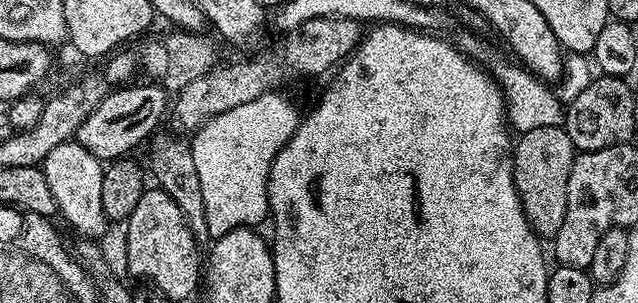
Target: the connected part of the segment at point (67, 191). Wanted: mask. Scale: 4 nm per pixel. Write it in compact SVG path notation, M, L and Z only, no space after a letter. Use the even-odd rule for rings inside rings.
M73 139L58 143L58 147L54 147L54 151L46 154L42 168L46 175L46 183L50 187L50 195L54 195L56 213L59 216L64 216L80 232L81 238L100 239L100 236L110 228L108 216L102 211L102 179L104 178L105 166L100 158L90 155L90 151L86 151L86 147L82 147Z

